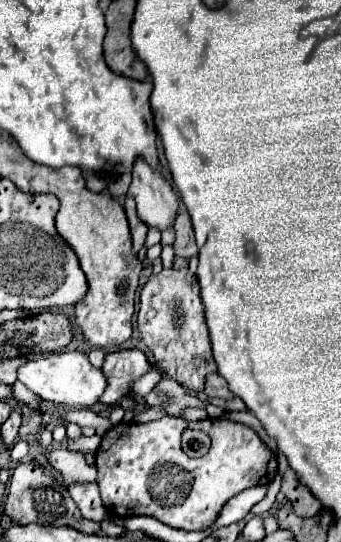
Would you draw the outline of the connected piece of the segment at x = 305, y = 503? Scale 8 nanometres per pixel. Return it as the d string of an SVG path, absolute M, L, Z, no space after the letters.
M278 456L278 472L282 474L282 492L286 500L292 504L296 516L314 518L322 510L322 506L304 486L298 484L296 474L288 468L288 462L284 460L284 456Z

